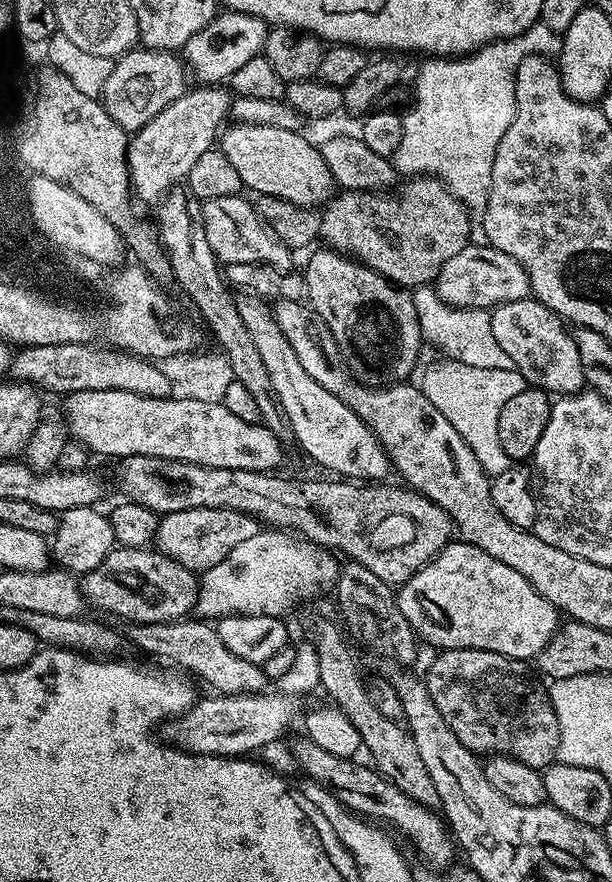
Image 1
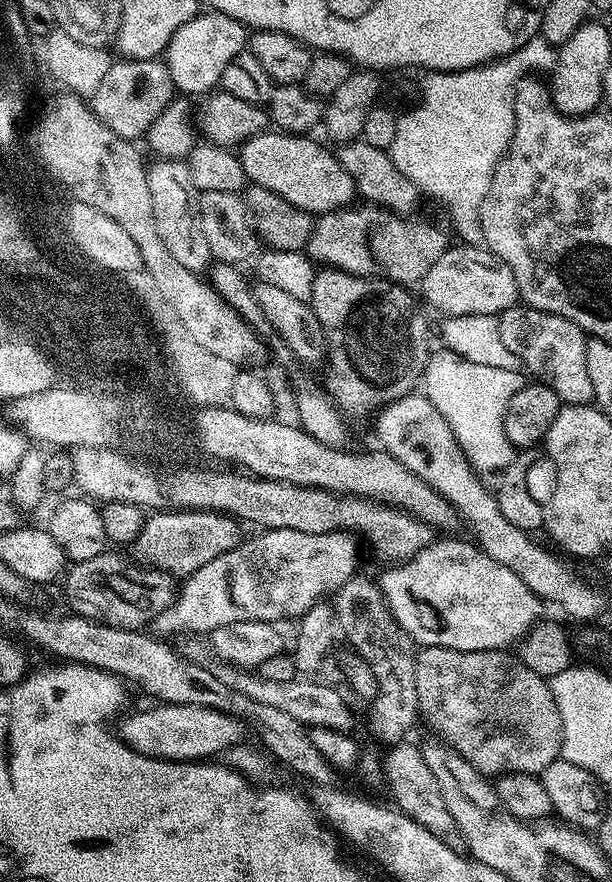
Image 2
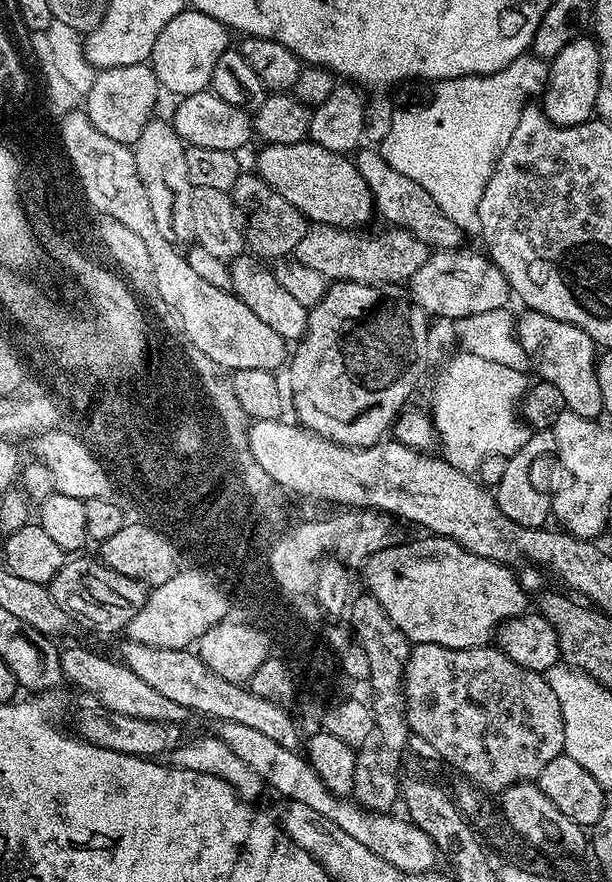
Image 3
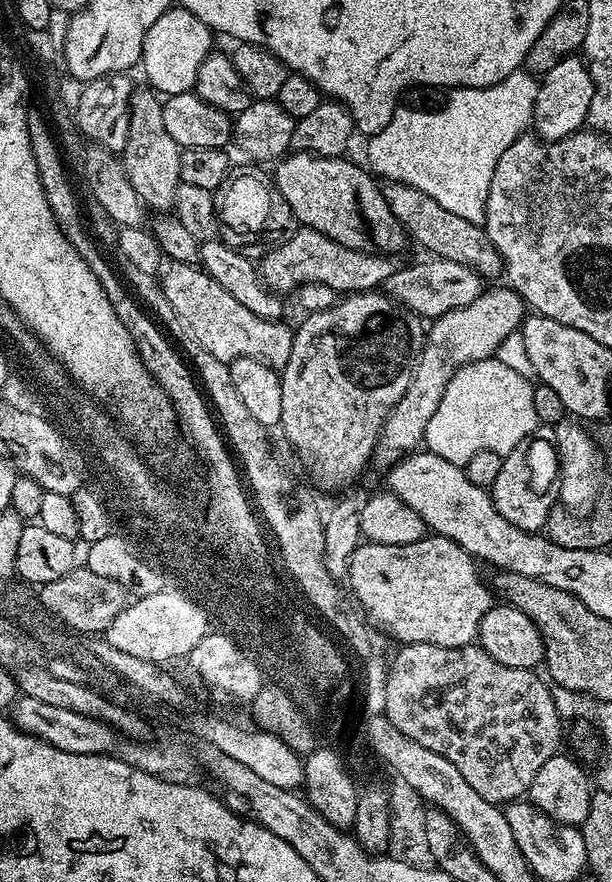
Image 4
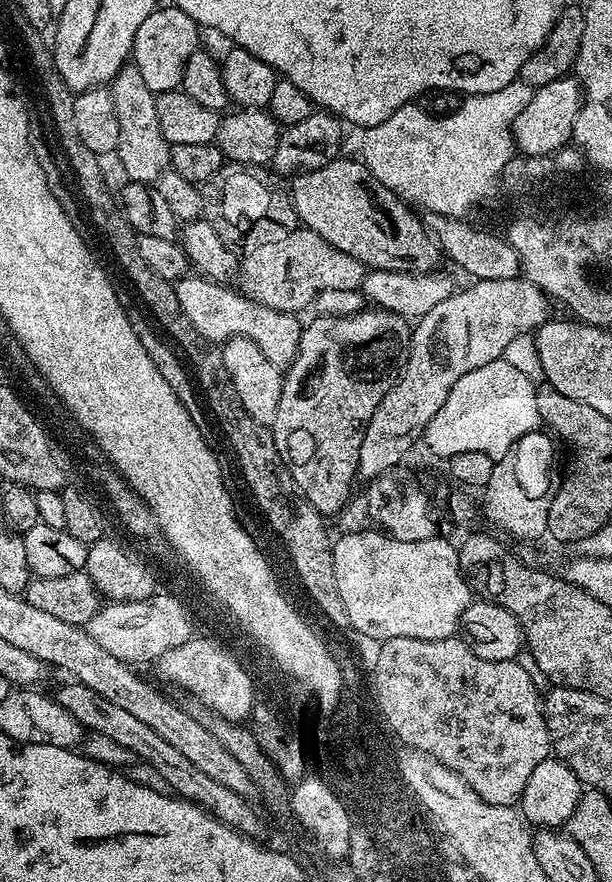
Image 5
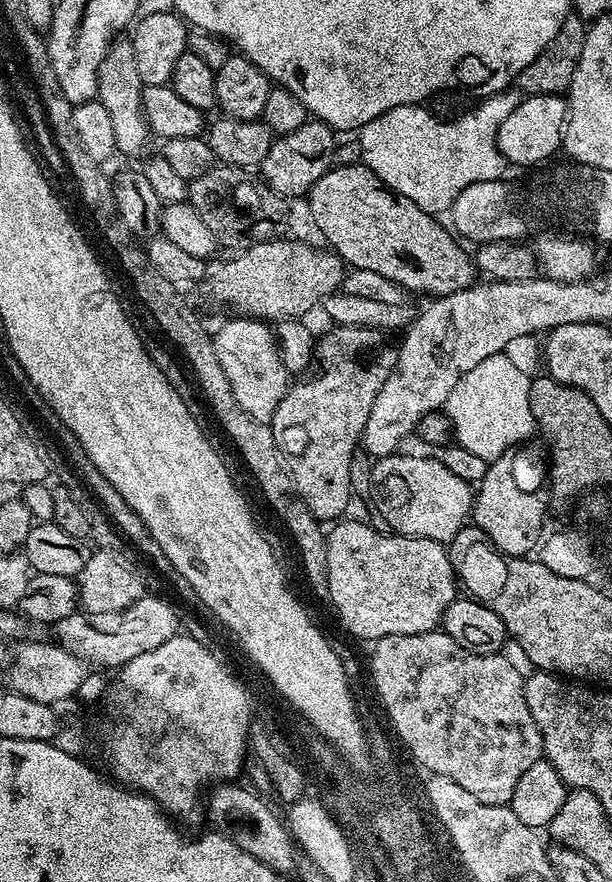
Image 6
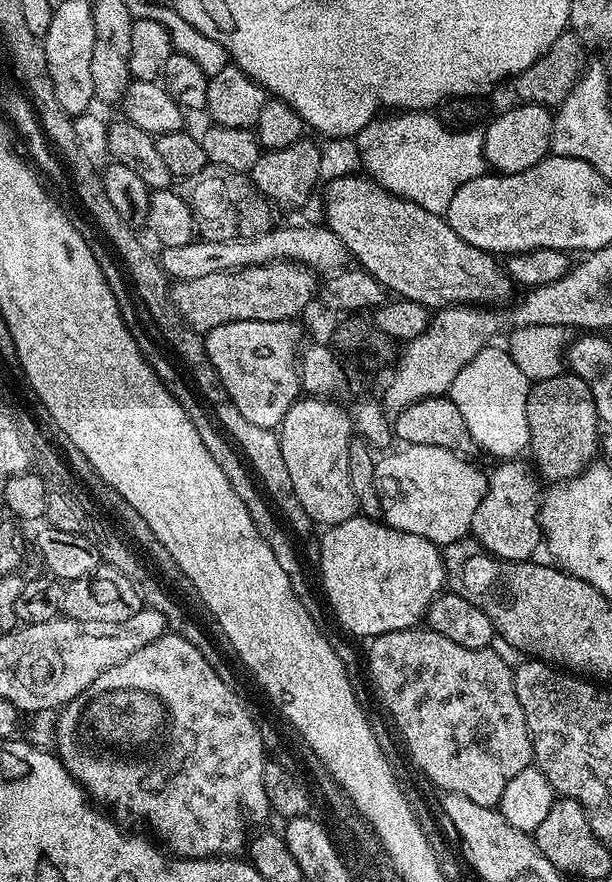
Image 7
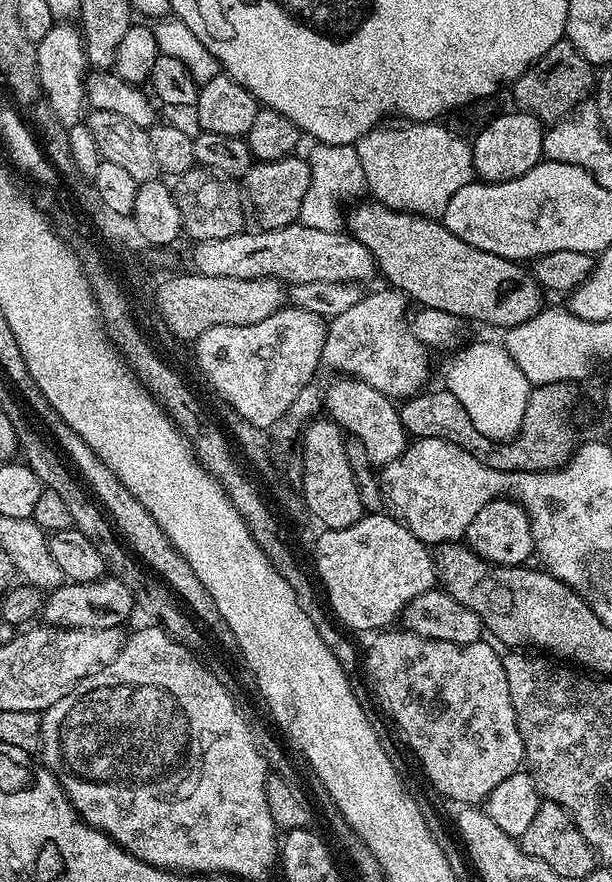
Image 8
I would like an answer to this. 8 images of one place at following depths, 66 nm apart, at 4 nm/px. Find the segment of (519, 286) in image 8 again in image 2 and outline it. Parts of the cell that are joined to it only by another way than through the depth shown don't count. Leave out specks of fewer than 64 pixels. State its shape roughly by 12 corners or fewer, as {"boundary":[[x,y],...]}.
{"boundary":[[269,130],[239,145],[249,181],[313,214],[357,199],[335,151]]}

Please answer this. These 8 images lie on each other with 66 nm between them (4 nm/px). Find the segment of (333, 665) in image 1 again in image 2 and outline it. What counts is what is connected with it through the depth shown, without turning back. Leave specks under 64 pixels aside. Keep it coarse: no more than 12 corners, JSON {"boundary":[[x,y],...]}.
{"boundary":[[419,747],[382,756],[391,803],[438,842],[465,847]]}

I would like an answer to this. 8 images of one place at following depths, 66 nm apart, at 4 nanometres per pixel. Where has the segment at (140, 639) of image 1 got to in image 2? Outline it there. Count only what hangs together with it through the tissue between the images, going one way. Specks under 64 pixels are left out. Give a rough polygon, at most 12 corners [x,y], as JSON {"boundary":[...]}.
{"boundary":[[188,634],[180,655],[208,667],[238,694],[286,710],[313,728],[351,733],[336,688],[316,678],[270,682],[226,664]]}

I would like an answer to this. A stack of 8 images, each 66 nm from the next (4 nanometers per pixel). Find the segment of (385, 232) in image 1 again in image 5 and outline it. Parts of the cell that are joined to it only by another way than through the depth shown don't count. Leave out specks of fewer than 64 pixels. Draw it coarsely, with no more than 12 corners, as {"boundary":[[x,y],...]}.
{"boundary":[[314,230],[243,253],[238,288],[303,313],[322,290],[357,290],[366,269]]}

